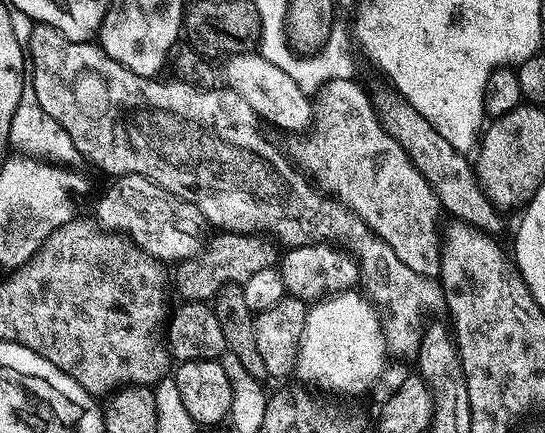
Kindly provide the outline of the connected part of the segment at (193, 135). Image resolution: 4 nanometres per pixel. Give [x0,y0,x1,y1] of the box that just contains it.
[25,23,437,353]

